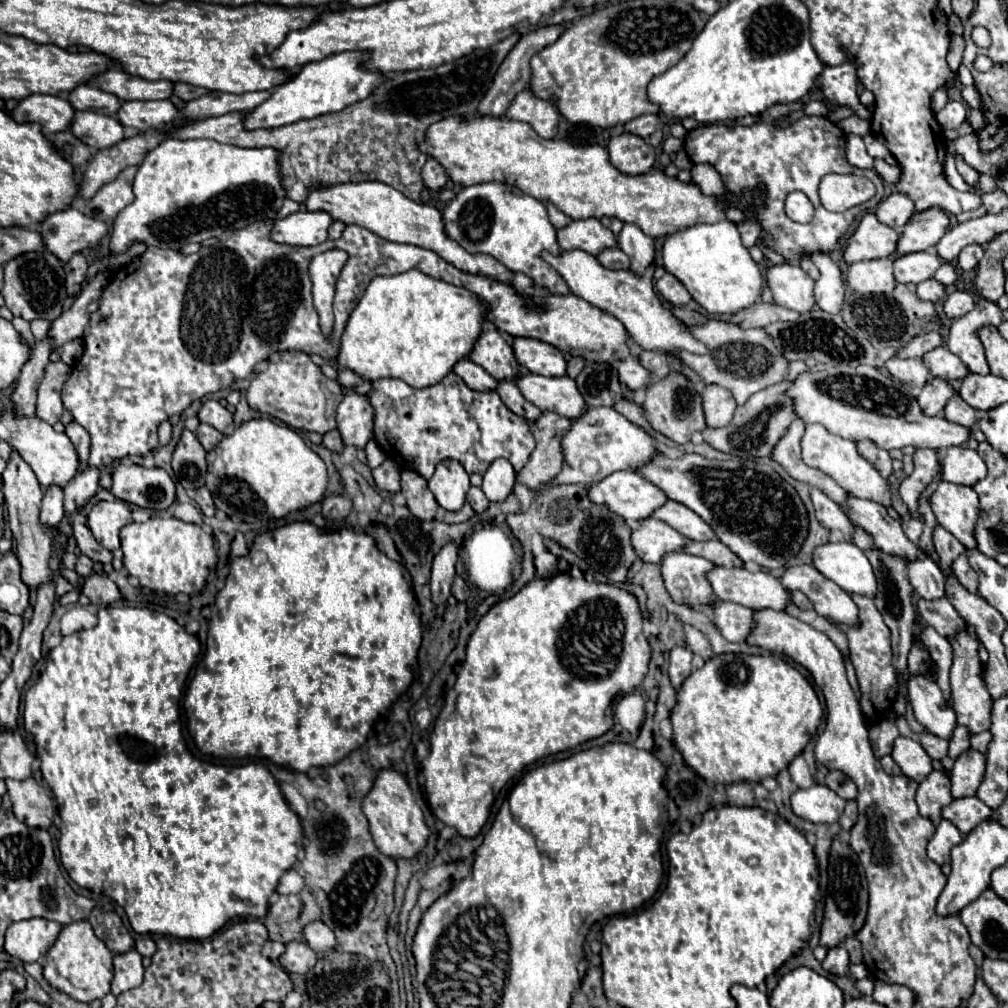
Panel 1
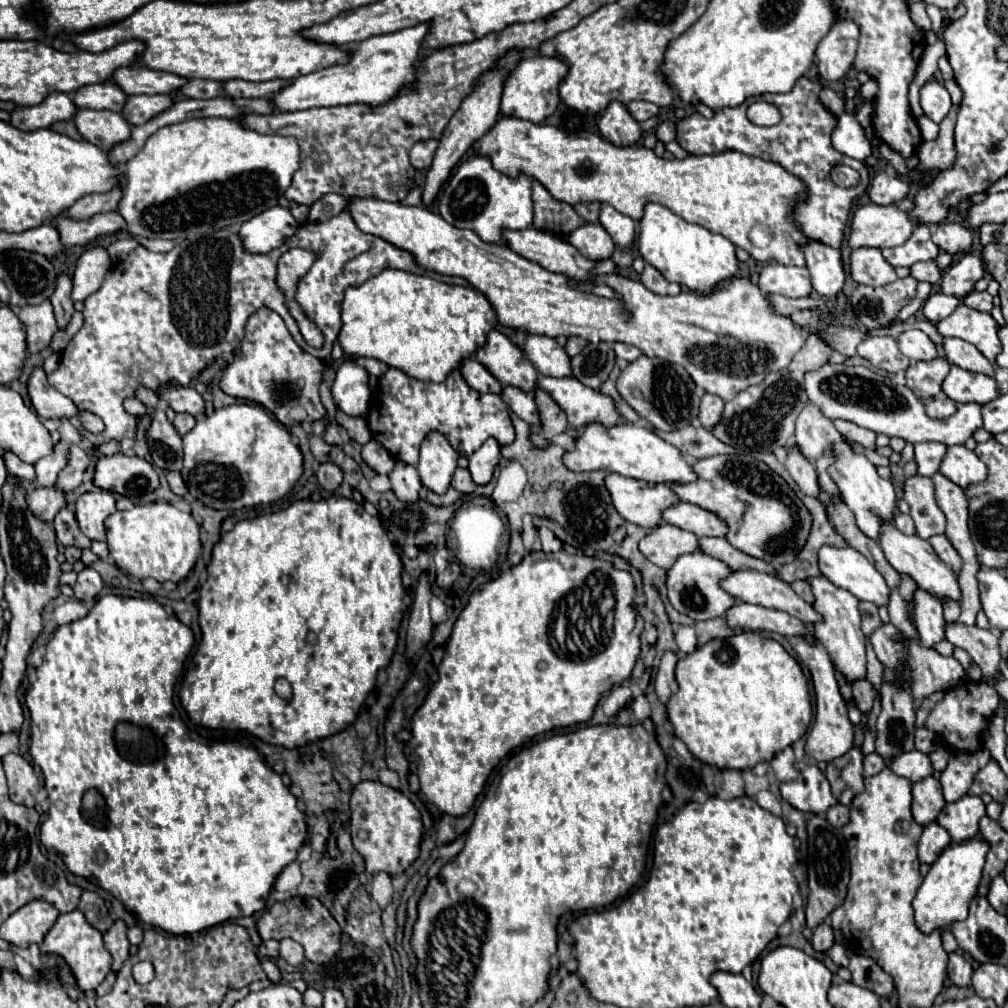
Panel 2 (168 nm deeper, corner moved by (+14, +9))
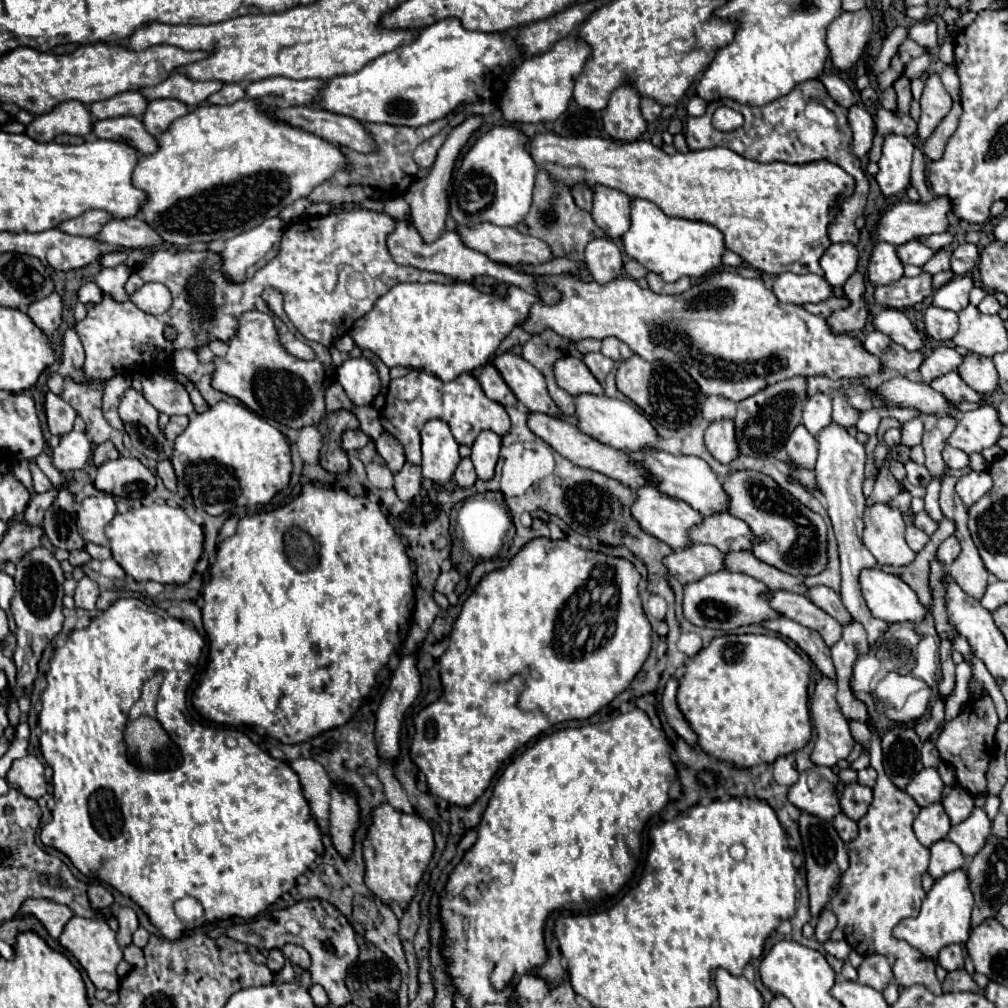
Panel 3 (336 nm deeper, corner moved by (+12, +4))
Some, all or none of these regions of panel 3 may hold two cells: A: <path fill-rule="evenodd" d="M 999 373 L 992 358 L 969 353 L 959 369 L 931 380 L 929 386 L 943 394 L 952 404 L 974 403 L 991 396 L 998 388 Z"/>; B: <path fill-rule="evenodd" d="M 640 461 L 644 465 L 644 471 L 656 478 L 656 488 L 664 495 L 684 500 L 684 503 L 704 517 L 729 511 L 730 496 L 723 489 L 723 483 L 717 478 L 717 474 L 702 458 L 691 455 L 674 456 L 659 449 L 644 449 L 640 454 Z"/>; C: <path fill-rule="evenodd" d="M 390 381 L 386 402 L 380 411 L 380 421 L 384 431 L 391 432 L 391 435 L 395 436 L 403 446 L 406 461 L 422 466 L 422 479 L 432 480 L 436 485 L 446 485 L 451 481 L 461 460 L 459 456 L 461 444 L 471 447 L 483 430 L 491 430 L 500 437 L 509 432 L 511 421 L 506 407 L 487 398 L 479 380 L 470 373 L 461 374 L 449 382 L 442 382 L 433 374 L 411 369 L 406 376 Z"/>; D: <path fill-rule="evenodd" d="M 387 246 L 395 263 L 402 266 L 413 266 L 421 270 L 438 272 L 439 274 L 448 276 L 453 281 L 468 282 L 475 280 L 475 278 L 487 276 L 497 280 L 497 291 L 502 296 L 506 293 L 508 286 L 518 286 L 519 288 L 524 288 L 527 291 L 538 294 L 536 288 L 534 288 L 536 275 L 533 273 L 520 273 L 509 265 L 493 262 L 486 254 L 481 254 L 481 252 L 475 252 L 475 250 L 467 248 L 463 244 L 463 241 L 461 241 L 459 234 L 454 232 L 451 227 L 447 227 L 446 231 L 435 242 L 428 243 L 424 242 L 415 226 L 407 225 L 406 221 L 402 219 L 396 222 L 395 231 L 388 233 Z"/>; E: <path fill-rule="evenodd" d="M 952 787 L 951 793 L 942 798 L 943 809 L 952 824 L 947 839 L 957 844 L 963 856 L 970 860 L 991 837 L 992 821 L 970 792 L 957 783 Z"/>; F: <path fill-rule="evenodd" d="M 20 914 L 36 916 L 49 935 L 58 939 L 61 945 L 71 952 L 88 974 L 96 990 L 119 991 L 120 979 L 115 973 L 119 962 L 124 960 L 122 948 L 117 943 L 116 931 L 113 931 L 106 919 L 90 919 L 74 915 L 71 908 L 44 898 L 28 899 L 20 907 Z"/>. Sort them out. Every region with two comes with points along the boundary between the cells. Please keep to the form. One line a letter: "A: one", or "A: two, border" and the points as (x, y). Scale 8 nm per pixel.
A: two, border (956, 370), (958, 375), (983, 397)
B: one
C: two, border (459, 445), (449, 426), (442, 419), (431, 418), (419, 431), (420, 464)
D: one
E: two, border (977, 804), (962, 821), (952, 825)
F: two, border (74, 915), (65, 924), (58, 939)

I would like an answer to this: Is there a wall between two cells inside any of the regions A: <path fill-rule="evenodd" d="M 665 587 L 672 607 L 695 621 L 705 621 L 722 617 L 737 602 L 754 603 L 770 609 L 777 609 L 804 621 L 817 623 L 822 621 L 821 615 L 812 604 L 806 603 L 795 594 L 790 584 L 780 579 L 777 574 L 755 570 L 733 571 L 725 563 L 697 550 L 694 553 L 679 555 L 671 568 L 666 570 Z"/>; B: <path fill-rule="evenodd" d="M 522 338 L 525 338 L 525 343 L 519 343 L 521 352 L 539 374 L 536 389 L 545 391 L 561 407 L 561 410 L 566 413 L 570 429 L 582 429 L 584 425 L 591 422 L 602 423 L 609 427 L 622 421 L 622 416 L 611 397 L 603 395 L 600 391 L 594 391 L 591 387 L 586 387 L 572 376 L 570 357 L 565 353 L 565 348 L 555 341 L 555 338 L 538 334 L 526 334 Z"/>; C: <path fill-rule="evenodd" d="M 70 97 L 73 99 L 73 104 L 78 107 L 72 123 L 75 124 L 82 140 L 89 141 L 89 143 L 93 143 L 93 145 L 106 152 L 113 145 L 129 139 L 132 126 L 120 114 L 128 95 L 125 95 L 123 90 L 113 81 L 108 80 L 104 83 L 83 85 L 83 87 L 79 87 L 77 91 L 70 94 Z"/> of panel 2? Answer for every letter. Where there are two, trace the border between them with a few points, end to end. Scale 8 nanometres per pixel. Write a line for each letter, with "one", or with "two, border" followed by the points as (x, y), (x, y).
A: two, border (732, 570), (719, 582), (719, 585), (738, 601)
B: two, border (539, 375), (555, 376), (571, 376)
C: two, border (78, 109), (107, 109), (119, 113)

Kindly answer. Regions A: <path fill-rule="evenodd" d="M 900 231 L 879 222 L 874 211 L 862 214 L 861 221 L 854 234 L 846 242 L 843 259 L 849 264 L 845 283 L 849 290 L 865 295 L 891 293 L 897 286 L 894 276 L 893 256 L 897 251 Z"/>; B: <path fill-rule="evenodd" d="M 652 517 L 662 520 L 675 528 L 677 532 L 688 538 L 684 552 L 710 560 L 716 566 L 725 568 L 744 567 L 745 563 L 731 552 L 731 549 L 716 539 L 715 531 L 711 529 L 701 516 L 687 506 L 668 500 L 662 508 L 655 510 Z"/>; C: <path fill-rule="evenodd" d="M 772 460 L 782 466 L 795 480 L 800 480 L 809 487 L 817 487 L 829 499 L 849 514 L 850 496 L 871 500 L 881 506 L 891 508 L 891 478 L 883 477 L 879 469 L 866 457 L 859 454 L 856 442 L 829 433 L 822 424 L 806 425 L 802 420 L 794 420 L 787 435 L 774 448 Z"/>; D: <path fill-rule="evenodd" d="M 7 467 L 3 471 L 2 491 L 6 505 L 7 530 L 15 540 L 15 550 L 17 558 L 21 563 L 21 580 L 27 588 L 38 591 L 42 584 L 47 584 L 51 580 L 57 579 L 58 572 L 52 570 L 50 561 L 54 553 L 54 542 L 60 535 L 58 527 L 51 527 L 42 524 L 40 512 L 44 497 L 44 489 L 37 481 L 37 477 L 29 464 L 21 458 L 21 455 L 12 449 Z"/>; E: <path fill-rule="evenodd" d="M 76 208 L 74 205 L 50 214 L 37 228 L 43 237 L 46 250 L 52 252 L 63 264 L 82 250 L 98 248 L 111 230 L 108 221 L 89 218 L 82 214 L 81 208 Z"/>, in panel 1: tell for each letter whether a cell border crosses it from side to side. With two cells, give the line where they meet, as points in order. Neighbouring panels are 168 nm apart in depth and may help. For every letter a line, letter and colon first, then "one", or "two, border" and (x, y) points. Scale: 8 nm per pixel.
A: two, border (892, 257), (854, 261), (849, 265)
B: two, border (715, 539), (704, 541), (688, 540)
C: two, border (806, 425), (800, 440), (802, 459), (807, 464), (826, 473), (850, 495)
D: one
E: one

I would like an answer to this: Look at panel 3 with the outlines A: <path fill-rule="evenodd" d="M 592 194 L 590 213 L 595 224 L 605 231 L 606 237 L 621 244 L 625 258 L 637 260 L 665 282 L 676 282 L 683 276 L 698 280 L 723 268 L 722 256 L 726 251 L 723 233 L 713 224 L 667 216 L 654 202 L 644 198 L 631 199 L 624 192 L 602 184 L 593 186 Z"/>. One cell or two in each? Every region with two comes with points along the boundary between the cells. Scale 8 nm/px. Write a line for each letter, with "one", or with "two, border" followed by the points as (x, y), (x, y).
A: two, border (631, 199), (628, 213), (630, 223), (618, 239), (619, 241)

